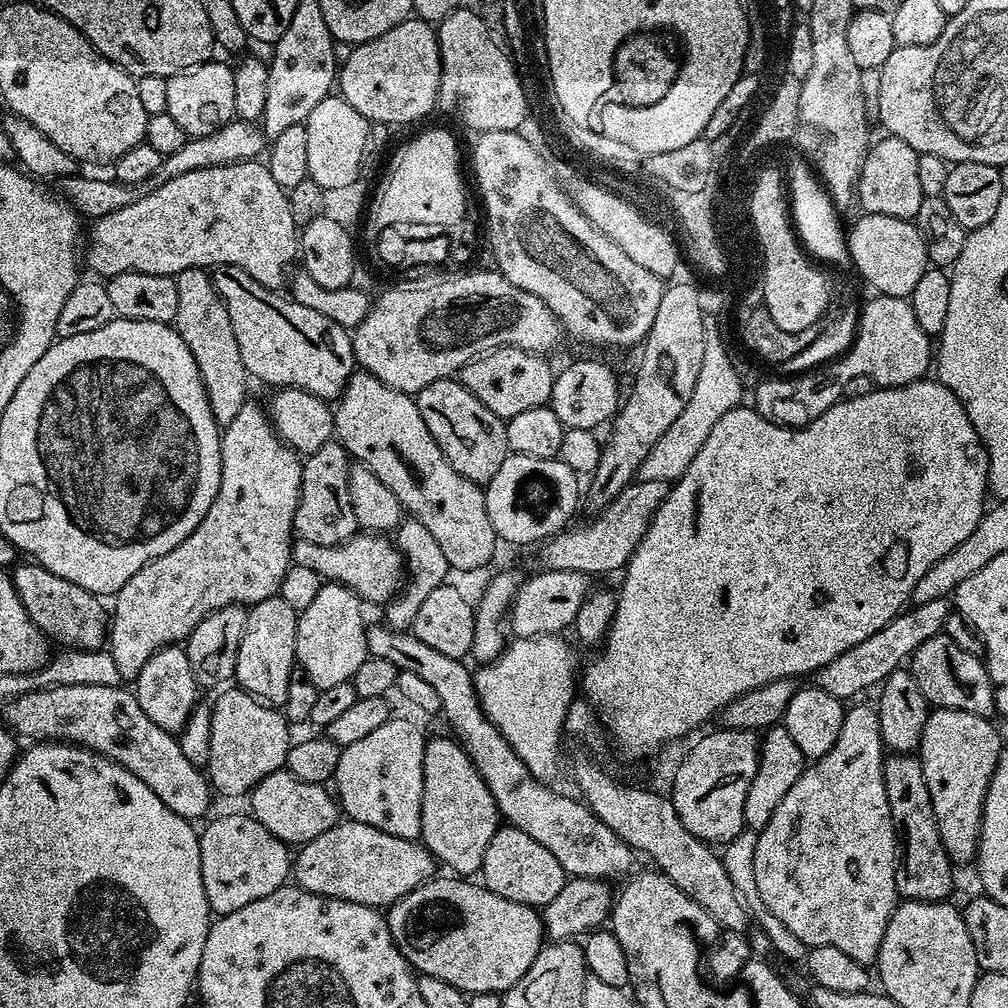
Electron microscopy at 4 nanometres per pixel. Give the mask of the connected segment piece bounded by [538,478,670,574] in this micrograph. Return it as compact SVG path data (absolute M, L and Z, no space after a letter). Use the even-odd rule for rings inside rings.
M655 478L637 479L634 486L624 488L608 505L599 509L589 524L580 524L577 528L569 526L543 541L538 548L540 560L544 563L541 565L549 572L570 570L585 574L616 571L619 573L632 556L632 524L637 524L637 529L640 530L647 528L658 506L667 498L669 487L668 482Z

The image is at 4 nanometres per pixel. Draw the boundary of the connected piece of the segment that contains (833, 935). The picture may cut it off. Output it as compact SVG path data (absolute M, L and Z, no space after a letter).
M870 703L856 704L844 713L842 730L838 734L838 742L830 746L830 750L820 760L813 760L805 767L804 772L786 790L786 798L778 802L778 810L770 814L770 822L766 822L764 828L759 829L754 846L754 882L758 882L758 894L762 894L762 902L786 926L786 930L791 930L809 948L818 946L834 946L838 950L850 954L854 962L865 966L872 966L876 963L876 955L882 946L882 934L886 934L886 926L894 914L898 903L898 893L896 891L896 867L897 848L895 838L895 826L891 820L889 799L886 798L886 782L884 781L884 761L886 759L886 749L880 737L880 727L878 726L878 714L875 707Z

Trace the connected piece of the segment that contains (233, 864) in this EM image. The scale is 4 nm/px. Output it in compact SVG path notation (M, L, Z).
M232 812L229 816L211 820L198 832L198 862L202 866L202 886L206 890L208 907L217 917L242 910L242 906L250 906L250 902L258 902L274 894L274 890L285 887L287 880L284 879L290 876L289 845L270 834L270 830L266 830L266 826L262 826L262 822L258 822L251 814L244 813L243 816L240 812Z

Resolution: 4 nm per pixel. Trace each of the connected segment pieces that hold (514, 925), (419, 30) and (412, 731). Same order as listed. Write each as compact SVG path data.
M437 874L394 902L386 912L390 934L417 973L442 978L442 982L450 982L450 986L465 994L503 994L522 979L526 970L530 970L530 962L534 962L546 943L541 913L528 904L510 902L494 894L483 883L471 884L471 879L448 876Z
M406 19L386 30L386 34L355 45L349 52L352 53L345 60L343 57L338 68L338 92L372 124L412 124L437 111L440 99L440 42L437 29L429 21Z
M390 718L366 738L340 749L334 777L343 815L398 838L420 840L422 830L422 762L426 735L412 720Z

